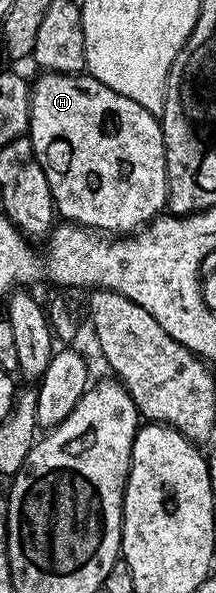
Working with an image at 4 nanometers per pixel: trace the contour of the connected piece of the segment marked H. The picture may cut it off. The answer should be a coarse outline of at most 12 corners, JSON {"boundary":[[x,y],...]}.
{"boundary":[[42,72],[28,137],[67,223],[130,236],[167,209],[161,121]]}

